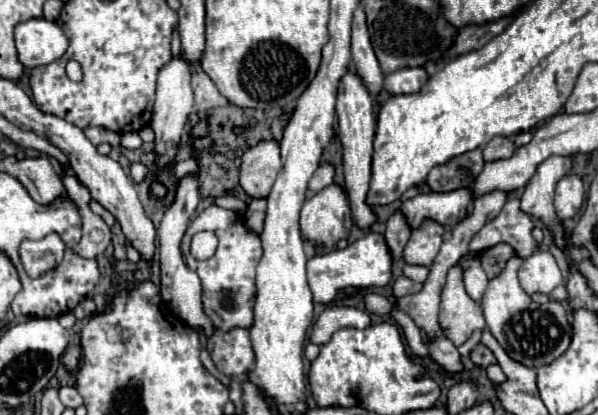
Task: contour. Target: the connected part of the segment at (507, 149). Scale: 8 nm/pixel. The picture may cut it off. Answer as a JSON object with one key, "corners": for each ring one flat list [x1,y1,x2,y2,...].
{"corners":[[495,136,485,148,483,148,483,158,485,162,495,162,495,160,505,160,511,158,515,152,515,144,505,138,505,136]]}

